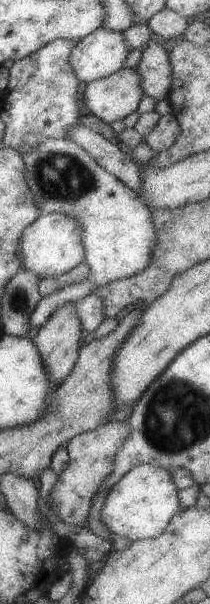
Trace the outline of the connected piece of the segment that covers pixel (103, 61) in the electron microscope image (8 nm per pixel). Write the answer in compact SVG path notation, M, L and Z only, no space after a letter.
M101 26L75 43L68 61L81 82L106 77L121 68L129 52L121 33Z

